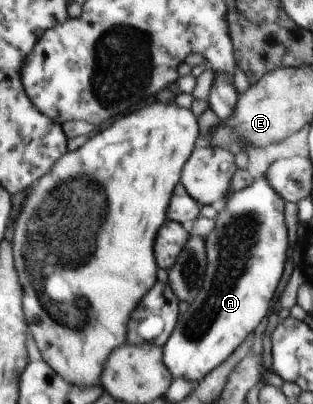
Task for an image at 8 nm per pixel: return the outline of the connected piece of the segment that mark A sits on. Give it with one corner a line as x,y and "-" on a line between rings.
266,174
256,176
250,186
218,208
214,229
205,239
207,270
202,288
186,312
178,314
172,334
162,345
162,362
173,379
183,377
193,384
203,380
268,314
292,247
284,209
285,201
270,186

